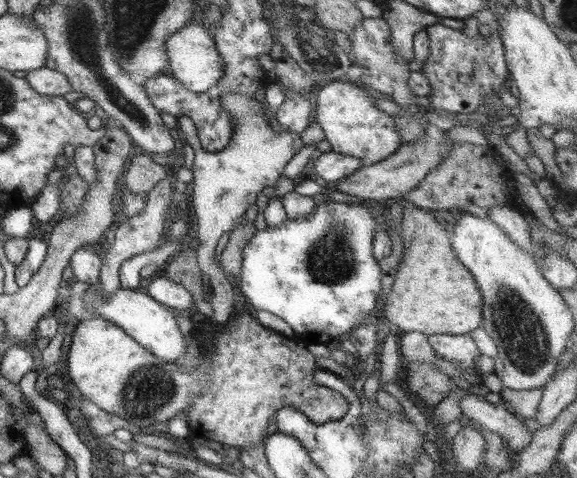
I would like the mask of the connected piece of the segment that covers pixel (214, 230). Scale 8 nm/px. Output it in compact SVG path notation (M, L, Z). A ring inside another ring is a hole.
M223 91L219 95L219 102L229 112L234 123L232 138L224 150L205 151L201 146L197 127L189 116L177 117L178 126L174 132L181 143L188 143L195 150L195 163L192 169L195 178L193 208L197 216L197 236L200 242L196 249L196 258L200 272L211 282L210 303L214 311L209 319L217 326L217 330L223 330L227 328L233 311L235 290L215 258L219 238L241 224L245 212L250 205L256 203L260 192L273 190L287 164L299 153L304 144L297 132L275 132L265 116L261 102L254 94L241 95L237 91L231 93Z

